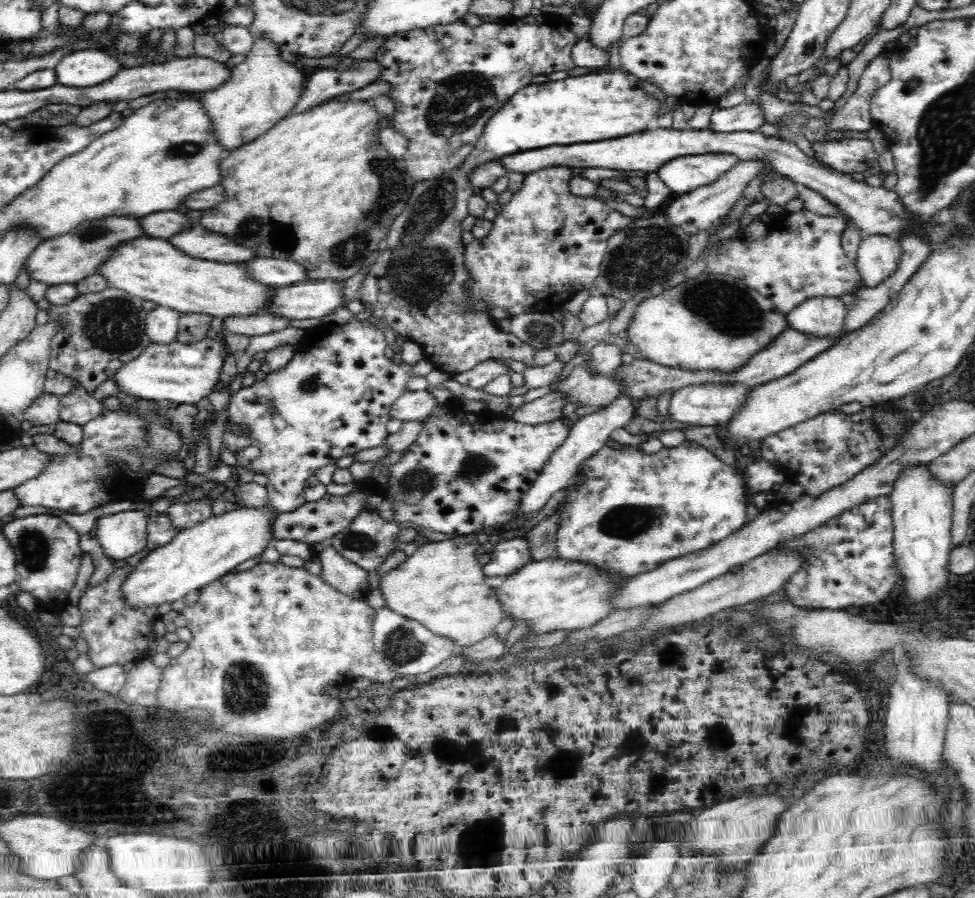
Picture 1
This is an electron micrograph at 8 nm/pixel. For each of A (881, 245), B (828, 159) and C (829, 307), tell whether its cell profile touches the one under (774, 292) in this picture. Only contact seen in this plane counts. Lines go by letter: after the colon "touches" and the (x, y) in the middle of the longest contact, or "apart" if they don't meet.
A: touches (856, 271)
B: apart
C: touches (812, 297)

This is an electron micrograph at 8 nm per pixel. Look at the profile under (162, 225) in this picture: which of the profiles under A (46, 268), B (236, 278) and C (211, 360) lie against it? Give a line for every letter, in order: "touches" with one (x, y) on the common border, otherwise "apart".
A: touches (140, 226)
B: touches (156, 237)
C: apart

